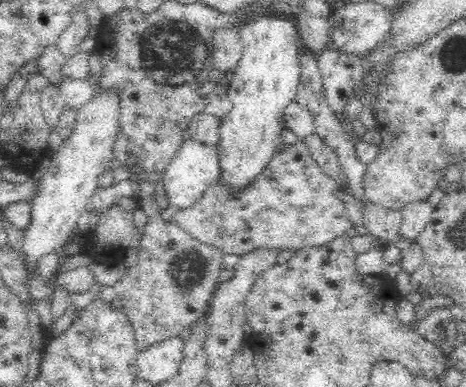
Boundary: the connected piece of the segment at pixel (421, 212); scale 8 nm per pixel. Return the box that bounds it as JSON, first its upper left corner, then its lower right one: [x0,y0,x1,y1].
[400,198,434,242]

